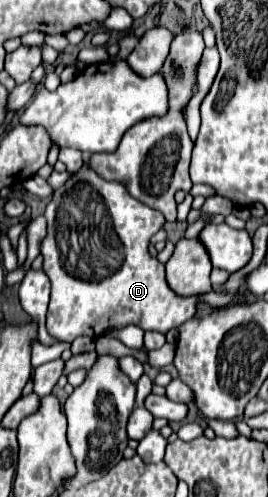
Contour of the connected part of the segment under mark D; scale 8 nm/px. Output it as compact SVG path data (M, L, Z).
M85 159L85 163L83 163L83 167L77 171L77 173L73 173L67 181L65 181L65 185L63 187L59 187L59 189L55 189L55 193L53 193L53 199L51 199L51 203L47 205L47 209L45 209L45 217L47 217L47 237L45 237L45 241L41 243L41 255L45 257L45 261L43 261L43 271L47 273L47 277L49 277L49 281L51 281L51 301L49 301L49 311L47 311L47 331L49 331L49 335L53 337L53 339L57 339L57 341L73 341L73 339L77 339L77 337L81 337L81 335L87 335L87 337L93 337L93 339L97 339L97 337L101 337L105 331L109 331L111 327L125 327L125 325L137 325L137 327L141 327L143 331L159 331L159 333L167 333L169 329L175 329L175 327L179 327L181 323L185 323L185 321L189 321L193 315L195 315L195 307L197 307L197 301L207 301L209 305L213 305L213 307L227 307L227 305L233 305L233 303L243 303L245 301L245 297L243 295L239 295L239 293L229 293L229 295L225 295L225 293L207 293L207 295L203 295L201 299L197 299L197 297L179 297L173 289L169 289L169 285L167 285L167 281L165 281L165 265L163 263L159 263L155 257L151 257L149 255L149 239L163 227L163 223L165 223L165 217L163 217L163 213L159 213L157 209L151 209L151 207L147 207L147 205L143 205L141 201L135 201L135 197L131 197L129 193L127 193L127 187L123 185L123 183L117 183L117 181L107 181L107 179L103 179L103 177L99 177L89 165L87 165L87 159Z

